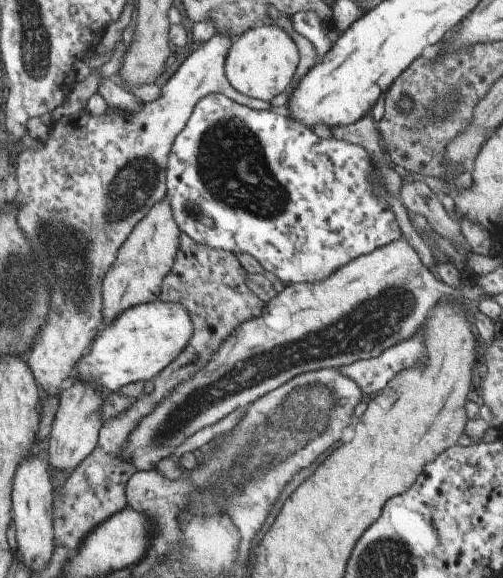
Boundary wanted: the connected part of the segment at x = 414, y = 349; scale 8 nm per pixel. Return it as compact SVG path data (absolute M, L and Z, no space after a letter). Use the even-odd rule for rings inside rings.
M420 328L414 337L392 345L378 357L356 360L337 370L350 381L355 381L358 389L363 393L363 398L367 399L381 392L388 381L400 371L426 363L426 349L422 339L424 339L424 331Z

